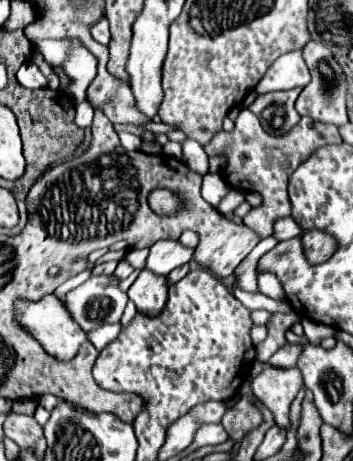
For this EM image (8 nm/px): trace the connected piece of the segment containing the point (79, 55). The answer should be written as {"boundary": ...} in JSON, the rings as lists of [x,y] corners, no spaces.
{"boundary":[[[34,41],[34,47],[44,55],[52,67],[62,67],[72,79],[68,95],[74,103],[86,101],[88,83],[96,77],[96,59],[90,59],[78,41]]]}

